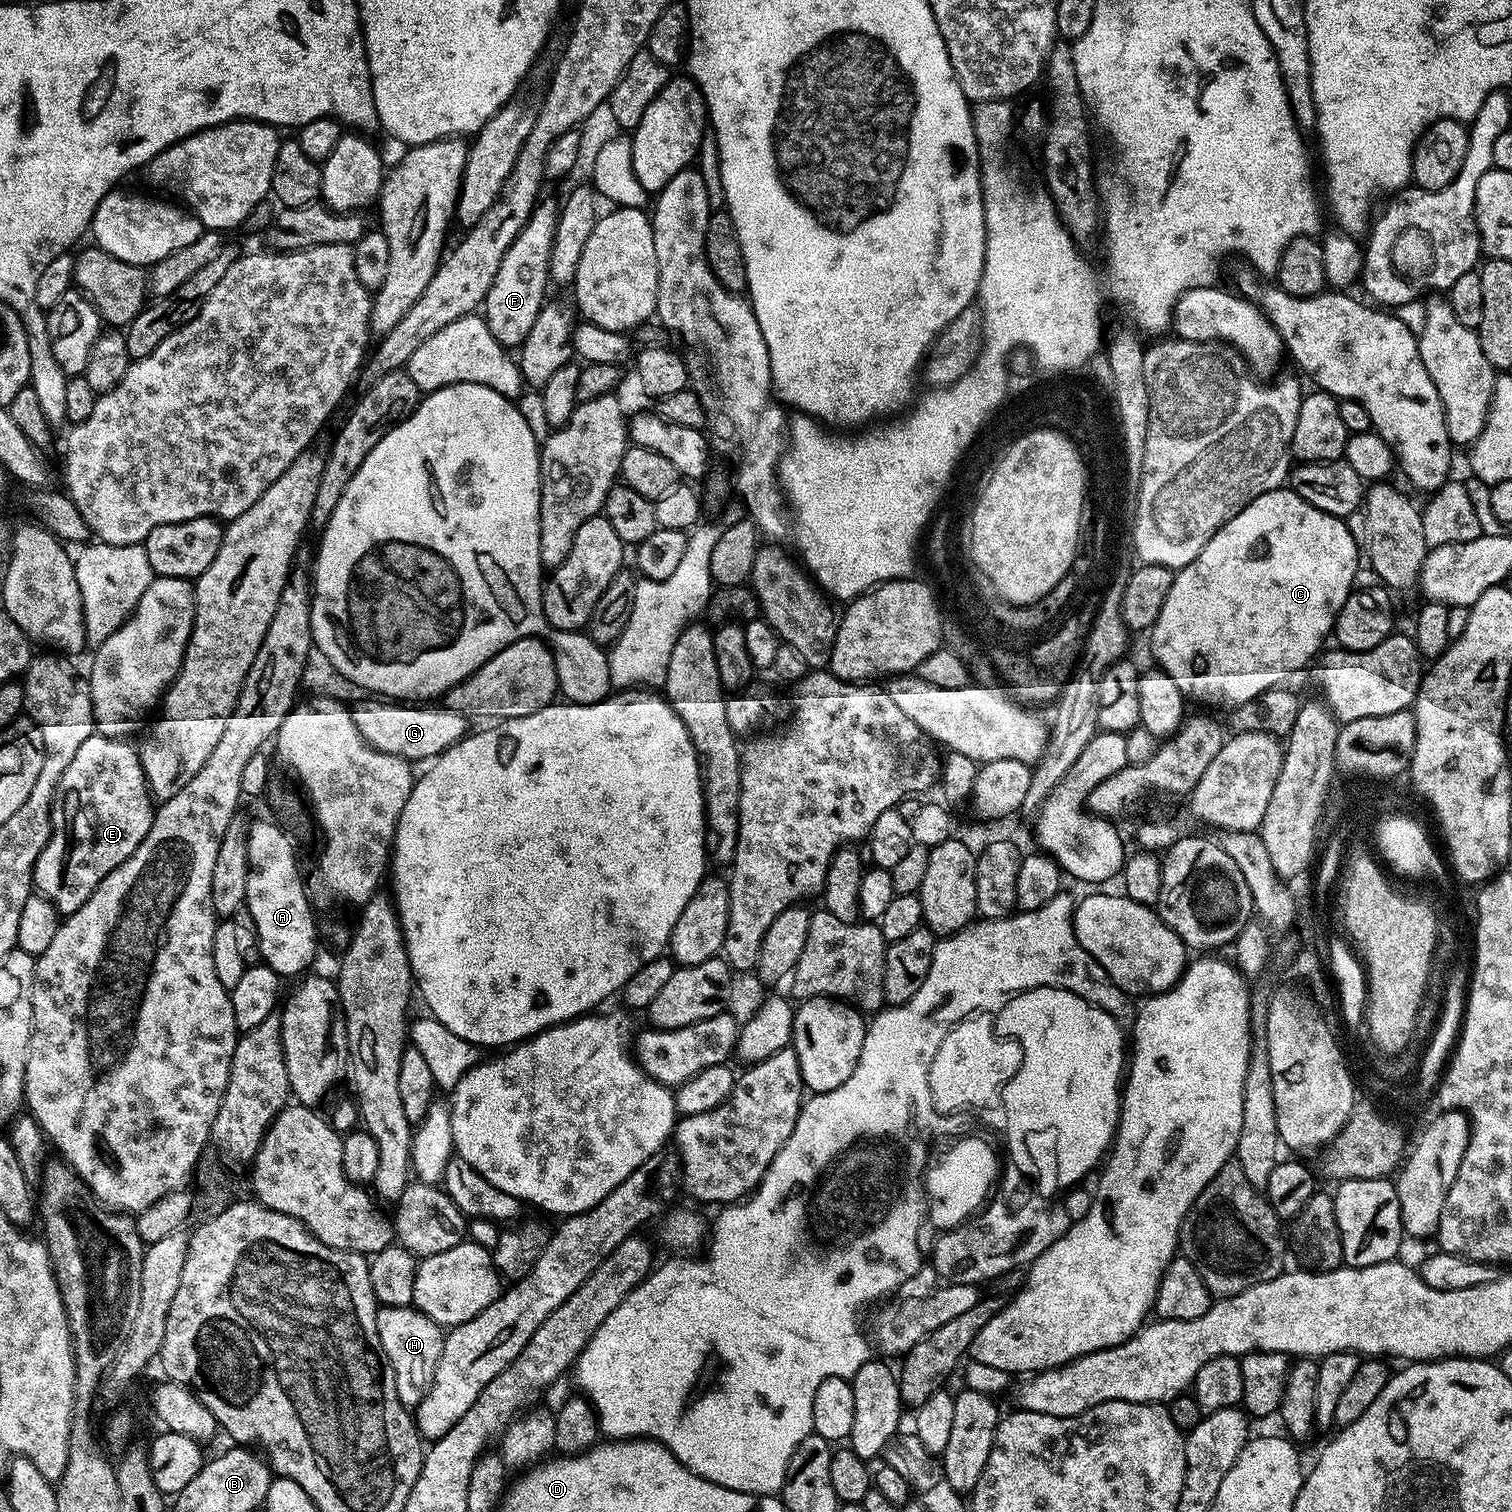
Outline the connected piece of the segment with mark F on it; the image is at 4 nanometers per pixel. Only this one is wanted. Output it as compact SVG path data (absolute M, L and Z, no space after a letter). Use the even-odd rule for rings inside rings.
M541 199L532 209L528 224L510 242L510 248L494 274L494 282L482 305L482 317L488 324L490 334L504 349L516 350L523 344L534 318L546 302L544 291L550 287L548 262L550 260L553 236L558 229L558 204Z

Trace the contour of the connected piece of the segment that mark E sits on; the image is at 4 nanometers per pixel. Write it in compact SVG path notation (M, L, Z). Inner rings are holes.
M99 734L86 738L56 787L56 797L52 800L52 833L32 871L35 891L48 900L57 913L76 912L94 894L106 874L138 850L142 838L146 838L150 830L153 815L154 797L148 790L139 751L120 738Z

